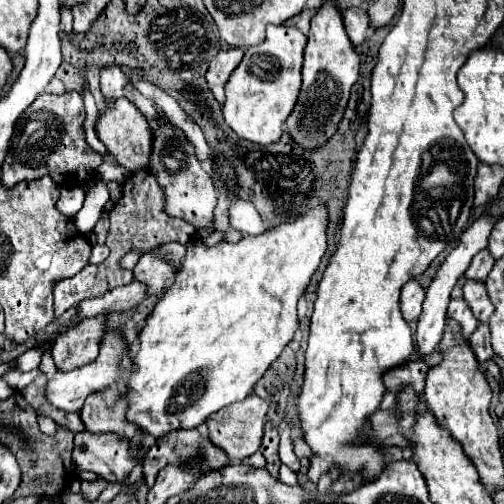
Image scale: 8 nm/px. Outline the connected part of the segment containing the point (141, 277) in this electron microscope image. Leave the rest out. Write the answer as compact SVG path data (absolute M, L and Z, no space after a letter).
M145 253L139 263L133 267L133 279L147 285L149 295L157 295L165 287L165 279L173 277L175 269L167 261L159 259L157 255Z

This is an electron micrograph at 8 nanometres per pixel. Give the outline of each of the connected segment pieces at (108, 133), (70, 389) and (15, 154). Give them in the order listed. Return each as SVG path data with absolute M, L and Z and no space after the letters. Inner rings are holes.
M117 99L113 105L107 105L103 113L99 113L97 125L95 125L97 137L101 143L107 147L107 151L119 161L121 167L127 171L135 169L145 169L149 165L149 155L151 155L151 129L145 119L145 115L127 99Z
M109 331L107 337L103 339L103 345L101 345L101 353L97 357L95 363L91 365L85 365L85 367L77 367L73 371L57 371L53 375L53 379L47 381L45 385L45 399L59 407L59 409L65 409L65 411L79 411L83 407L83 401L87 399L89 393L93 393L93 389L103 389L111 383L117 383L121 381L121 371L119 371L119 361L121 361L121 355L123 355L123 341L117 337L117 333Z
M77 91L63 95L39 95L35 103L19 117L15 123L15 137L11 139L11 153L7 153L1 181L5 187L11 187L19 181L39 179L49 175L57 181L59 187L83 185L87 179L97 177L97 167L101 165L101 155L95 153L85 141L85 107Z

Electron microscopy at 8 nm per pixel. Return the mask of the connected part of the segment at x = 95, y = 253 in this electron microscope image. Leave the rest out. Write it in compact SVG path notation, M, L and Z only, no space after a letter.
M93 245L93 251L91 251L91 257L89 257L89 263L99 265L99 263L103 263L103 261L107 259L107 255L109 255L107 245Z

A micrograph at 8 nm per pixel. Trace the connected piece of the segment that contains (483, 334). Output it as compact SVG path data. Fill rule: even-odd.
M479 323L475 333L469 337L469 343L471 343L471 349L475 351L479 363L485 363L493 355L491 337L489 337L489 325L487 323Z

